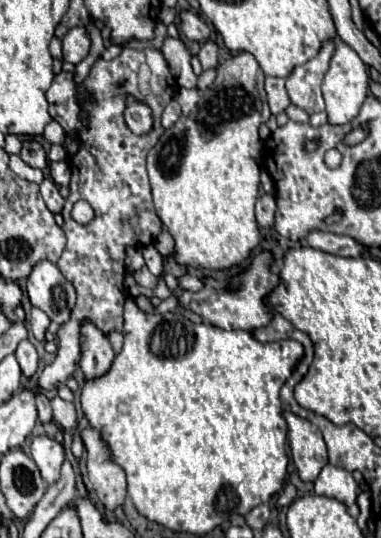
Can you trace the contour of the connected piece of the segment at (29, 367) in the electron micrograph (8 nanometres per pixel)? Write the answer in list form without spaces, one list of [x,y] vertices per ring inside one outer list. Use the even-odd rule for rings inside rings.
[[[22,340],[18,344],[18,350],[16,350],[16,358],[18,358],[18,364],[22,368],[22,374],[26,378],[34,376],[36,370],[38,370],[38,354],[36,354],[36,348],[32,346],[32,342],[28,340]]]

